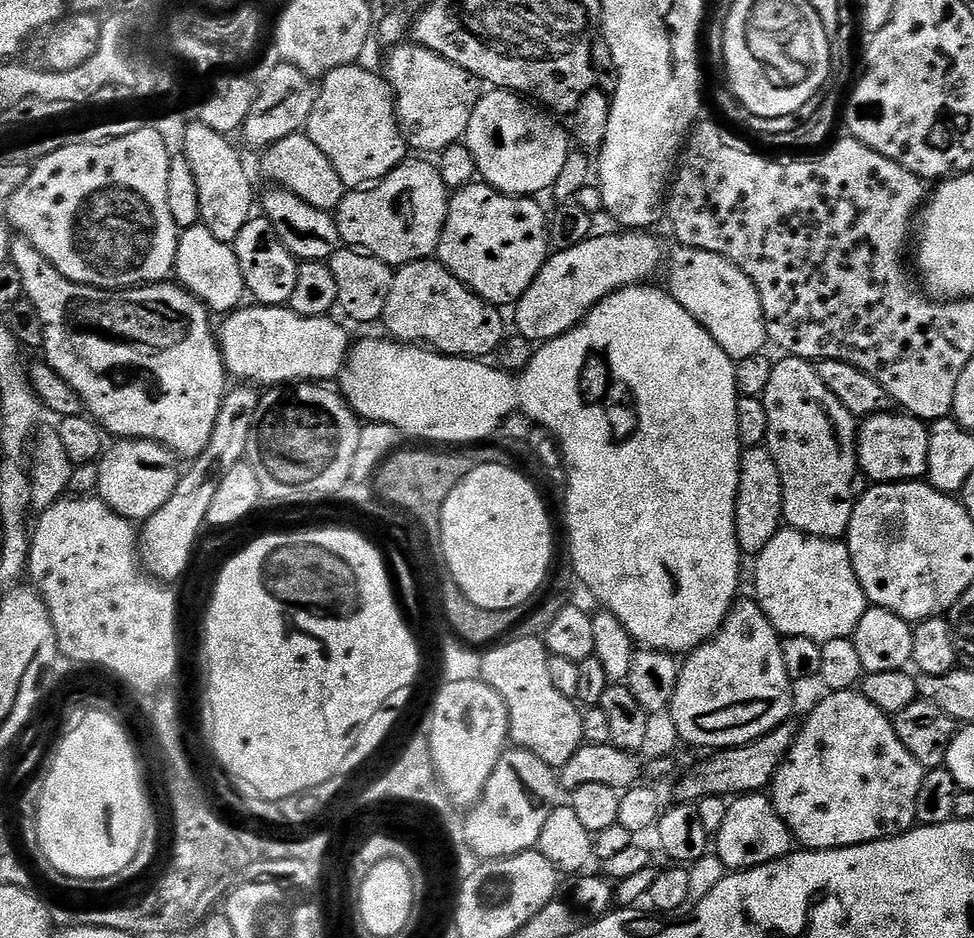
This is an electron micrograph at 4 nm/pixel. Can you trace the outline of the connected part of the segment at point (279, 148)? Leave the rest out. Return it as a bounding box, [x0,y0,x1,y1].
[263,134,346,214]

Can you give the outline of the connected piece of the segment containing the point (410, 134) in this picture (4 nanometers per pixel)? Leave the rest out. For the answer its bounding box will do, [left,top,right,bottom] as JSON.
[382,42,482,154]

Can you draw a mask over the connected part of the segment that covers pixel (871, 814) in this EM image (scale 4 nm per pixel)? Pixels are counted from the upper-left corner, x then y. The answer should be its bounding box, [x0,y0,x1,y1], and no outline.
[770,690,925,850]

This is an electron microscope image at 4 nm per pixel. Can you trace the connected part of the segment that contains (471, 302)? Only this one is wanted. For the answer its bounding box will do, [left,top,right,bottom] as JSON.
[382,258,506,358]

